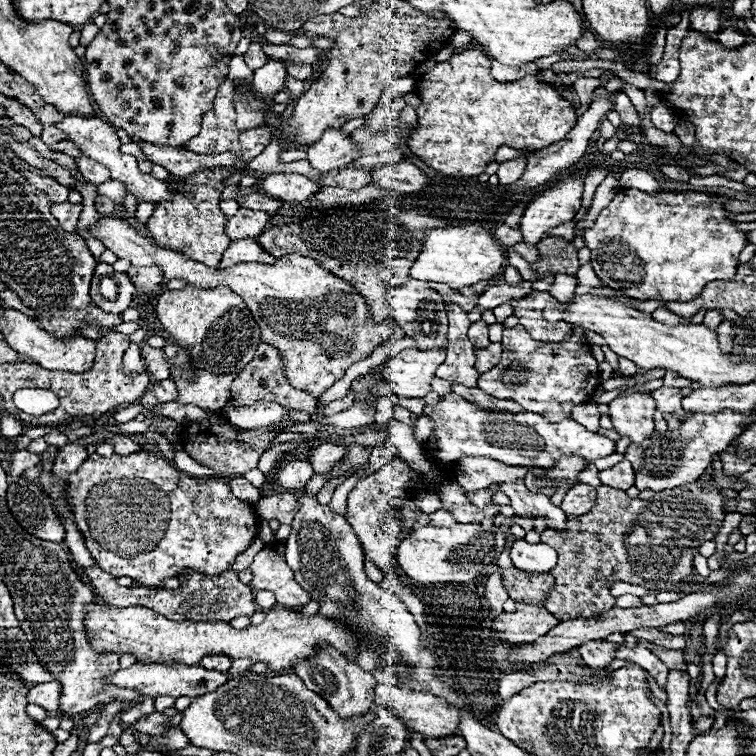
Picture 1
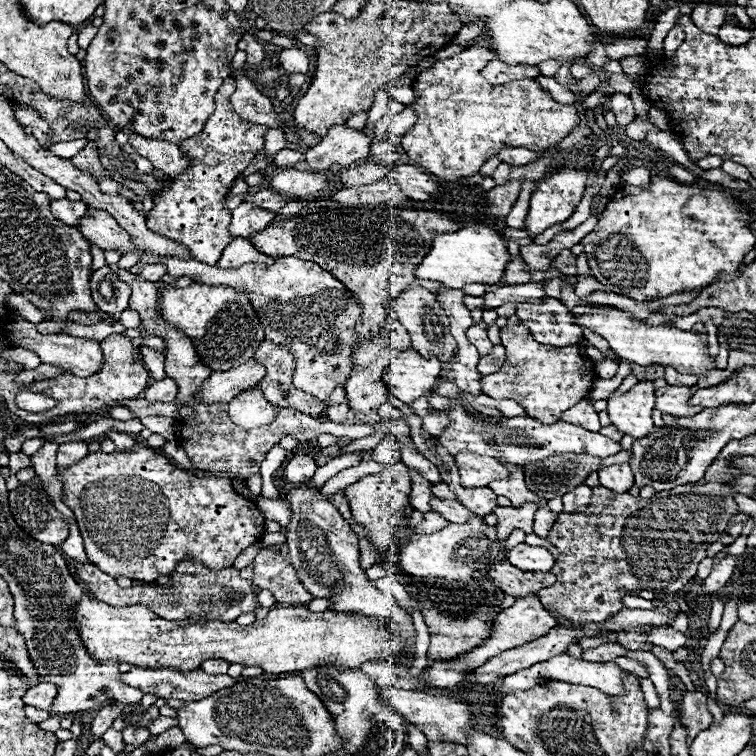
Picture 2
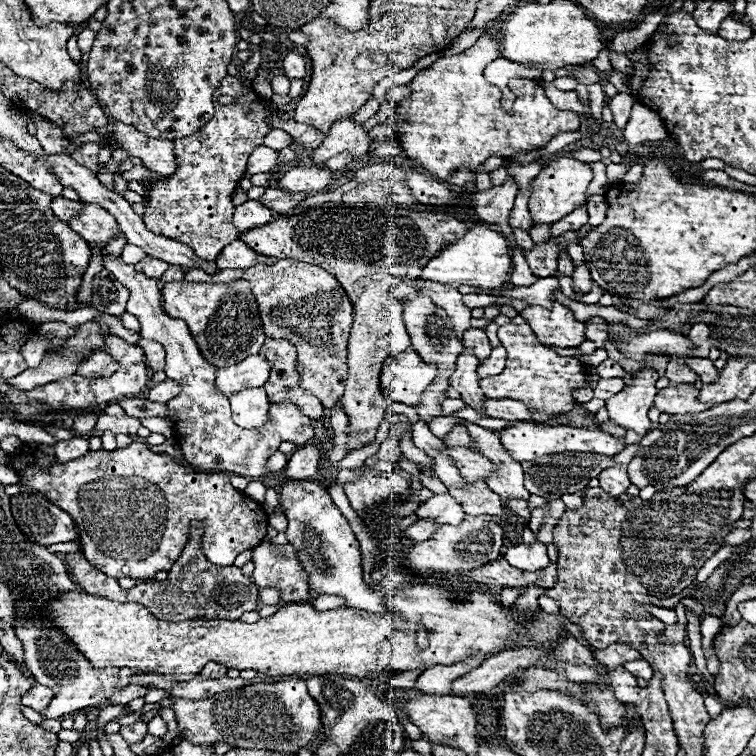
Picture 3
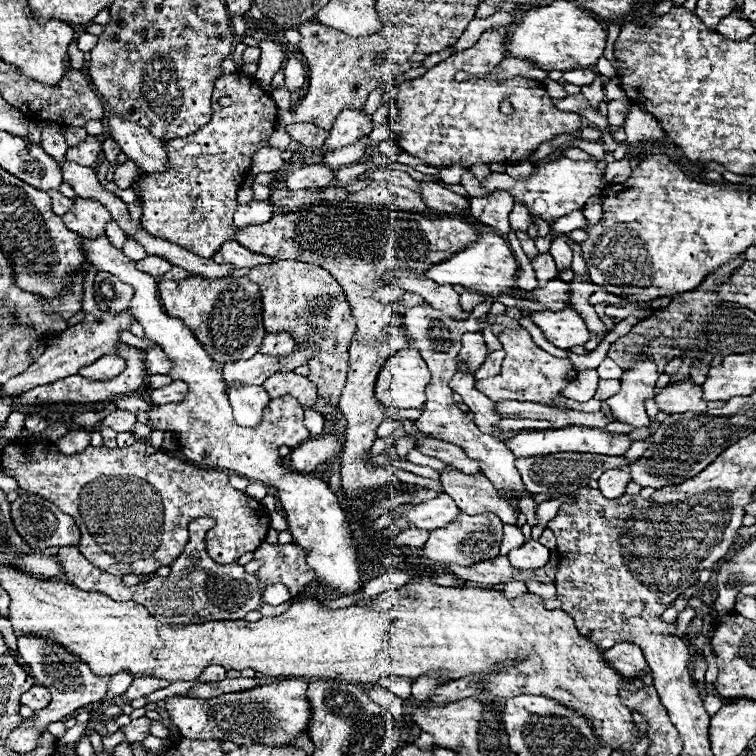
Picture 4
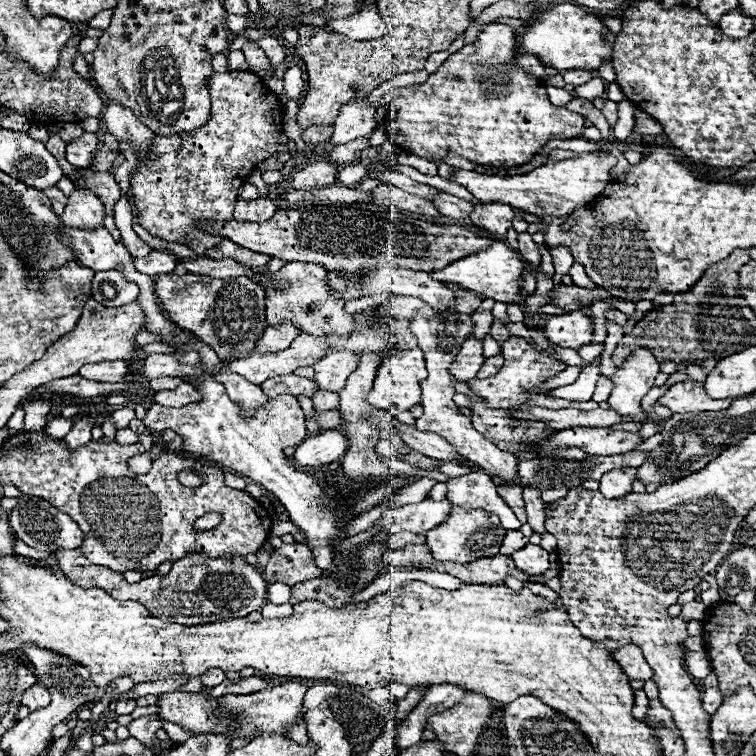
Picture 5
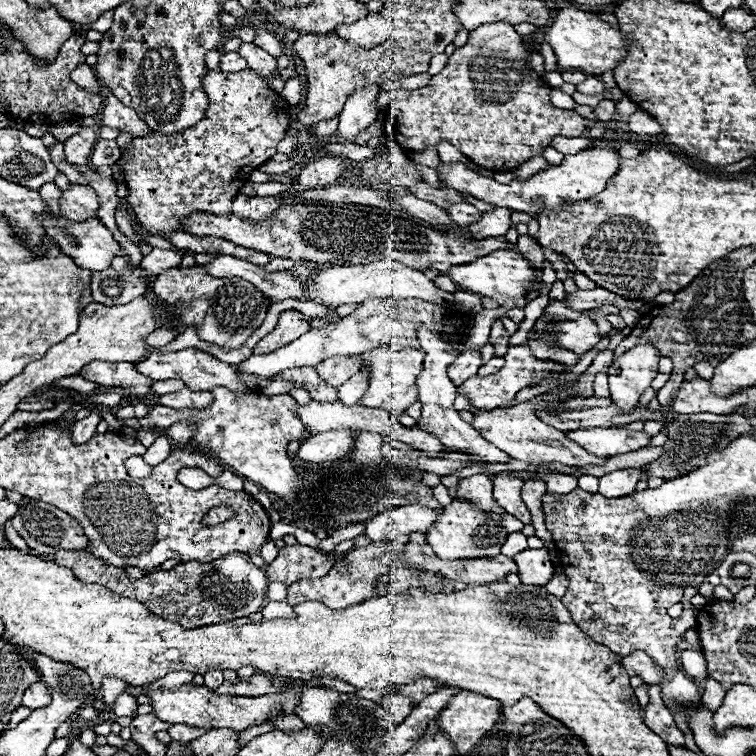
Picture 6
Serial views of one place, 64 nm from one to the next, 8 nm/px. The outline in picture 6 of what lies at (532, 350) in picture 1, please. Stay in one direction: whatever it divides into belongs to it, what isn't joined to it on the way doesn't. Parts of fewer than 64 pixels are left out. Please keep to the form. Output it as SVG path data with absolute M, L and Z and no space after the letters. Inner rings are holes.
M526 344L522 346L510 346L506 356L504 356L504 366L492 374L492 376L472 376L470 380L466 380L462 386L458 386L458 394L466 396L470 400L470 404L478 410L492 410L498 406L508 404L510 400L514 400L516 392L526 388L526 386L534 386L538 384L542 378L548 378L552 372L562 372L566 370L566 366L552 362L552 360L538 360L532 356L530 348Z

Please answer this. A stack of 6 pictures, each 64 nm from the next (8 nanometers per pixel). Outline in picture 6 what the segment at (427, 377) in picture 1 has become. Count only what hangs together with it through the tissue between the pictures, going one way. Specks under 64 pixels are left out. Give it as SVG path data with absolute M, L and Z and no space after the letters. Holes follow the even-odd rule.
M382 346L382 348L374 348L370 352L358 354L356 356L362 362L362 368L368 368L368 390L362 396L362 406L368 408L384 408L388 410L392 416L402 416L404 410L418 400L418 388L416 388L416 378L422 372L422 360L424 360L424 352L416 350L416 348L404 348L400 352L390 350L390 346Z

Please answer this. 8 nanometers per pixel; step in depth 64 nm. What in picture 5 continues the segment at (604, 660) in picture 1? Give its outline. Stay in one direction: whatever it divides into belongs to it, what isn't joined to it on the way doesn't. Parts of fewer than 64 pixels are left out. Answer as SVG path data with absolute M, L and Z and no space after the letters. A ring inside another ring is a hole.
M626 646L622 650L612 652L614 660L618 660L620 668L626 672L628 678L634 680L652 680L654 678L654 670L648 666L642 650L638 646Z

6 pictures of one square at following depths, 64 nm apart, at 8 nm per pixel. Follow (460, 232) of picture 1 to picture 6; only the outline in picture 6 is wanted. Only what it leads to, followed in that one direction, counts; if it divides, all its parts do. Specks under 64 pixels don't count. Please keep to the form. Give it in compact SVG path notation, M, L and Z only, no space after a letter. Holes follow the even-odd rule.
M496 250L488 256L482 256L478 260L474 260L472 264L462 264L462 266L454 266L448 270L448 276L464 290L470 290L474 294L480 296L488 296L500 302L502 308L510 310L510 308L524 308L528 302L528 292L534 288L536 282L536 268L532 268L532 264L514 250Z

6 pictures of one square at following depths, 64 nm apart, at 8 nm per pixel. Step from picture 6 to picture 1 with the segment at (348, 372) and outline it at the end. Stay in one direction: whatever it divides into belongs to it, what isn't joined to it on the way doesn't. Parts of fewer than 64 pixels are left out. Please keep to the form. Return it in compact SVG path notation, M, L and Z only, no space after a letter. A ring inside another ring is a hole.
M100 214L100 220L90 228L90 234L98 238L106 250L112 250L120 258L130 258L134 266L160 266L164 278L184 278L188 284L198 288L232 288L246 306L262 330L262 340L274 344L282 352L284 370L290 384L298 390L322 396L334 382L342 380L346 370L366 358L376 346L390 340L390 320L384 324L370 324L370 312L366 300L350 288L338 276L326 272L316 264L314 258L288 254L278 258L272 266L246 262L230 268L210 268L196 260L184 260L188 256L154 246L148 238L140 236L128 224L118 218Z

